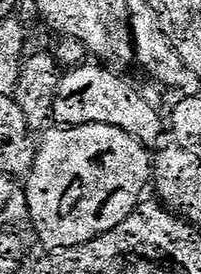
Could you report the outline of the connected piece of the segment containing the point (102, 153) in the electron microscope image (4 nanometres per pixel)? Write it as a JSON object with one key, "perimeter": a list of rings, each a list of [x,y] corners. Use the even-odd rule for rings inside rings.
{"perimeter":[[[81,125],[80,127],[54,128],[38,144],[35,152],[35,164],[26,176],[25,190],[27,208],[31,214],[31,227],[39,234],[41,242],[51,251],[59,251],[63,247],[76,247],[85,241],[93,241],[101,233],[109,233],[144,198],[143,186],[148,186],[153,175],[153,155],[144,144],[139,143],[129,133],[117,129],[113,125]]]}

